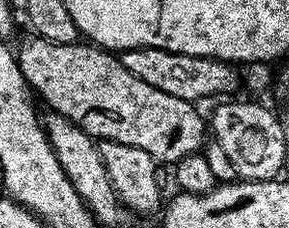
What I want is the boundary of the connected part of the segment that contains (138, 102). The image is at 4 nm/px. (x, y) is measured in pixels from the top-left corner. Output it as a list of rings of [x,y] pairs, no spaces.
[[[30,35],[22,46],[17,47],[16,56],[19,69],[37,100],[41,104],[43,101],[49,112],[59,113],[98,141],[115,141],[128,143],[128,147],[140,147],[148,151],[148,155],[152,155],[155,163],[173,167],[180,159],[199,152],[208,140],[207,118],[204,113],[202,117],[198,110],[201,108],[195,102],[176,99],[176,95],[167,95],[157,87],[136,79],[136,75],[132,75],[132,71],[128,71],[128,67],[124,67],[113,52],[91,47],[86,43],[61,45],[37,35]]]

